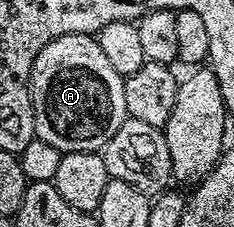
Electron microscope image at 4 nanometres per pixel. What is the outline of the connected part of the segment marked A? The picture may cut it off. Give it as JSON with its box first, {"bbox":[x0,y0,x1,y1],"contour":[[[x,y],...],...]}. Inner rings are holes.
{"bbox":[30,32,129,154],"contour":[[[86,32],[54,38],[36,55],[32,63],[30,95],[36,127],[35,139],[50,142],[50,146],[54,146],[62,154],[100,152],[106,146],[106,142],[110,142],[110,138],[118,134],[118,126],[122,126],[122,122],[129,119],[126,110],[124,77],[118,74],[118,70],[114,70],[114,66],[110,66],[99,39]]]}

